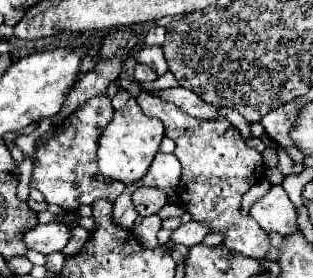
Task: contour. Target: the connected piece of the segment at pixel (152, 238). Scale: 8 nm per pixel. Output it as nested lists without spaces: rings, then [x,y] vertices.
[[[154,214],[154,216],[148,216],[142,220],[142,224],[134,226],[134,236],[138,238],[138,242],[146,248],[156,248],[156,246],[162,246],[158,244],[156,240],[156,232],[160,230],[160,218]]]

